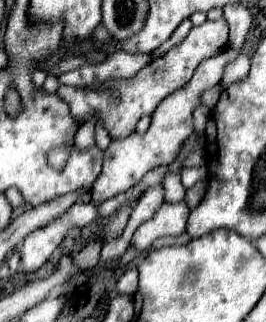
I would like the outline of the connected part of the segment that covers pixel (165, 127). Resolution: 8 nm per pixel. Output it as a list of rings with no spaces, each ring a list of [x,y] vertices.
[[[226,49],[206,61],[202,61],[198,65],[198,69],[194,71],[194,77],[192,81],[182,87],[180,91],[172,93],[170,97],[166,97],[158,109],[154,111],[152,115],[152,123],[150,123],[150,129],[146,133],[130,133],[128,137],[124,139],[112,139],[108,149],[104,151],[104,167],[102,167],[102,173],[100,177],[94,181],[94,187],[92,187],[92,201],[98,205],[106,199],[112,199],[116,197],[118,193],[124,193],[128,191],[132,185],[136,185],[150,169],[154,167],[160,167],[160,165],[168,165],[176,159],[178,151],[182,149],[184,141],[194,133],[193,127],[193,114],[194,107],[200,105],[200,93],[218,85],[220,83],[220,77],[222,77],[222,71],[224,67],[234,61],[238,57],[238,51],[236,49]]]

